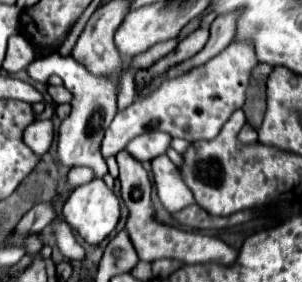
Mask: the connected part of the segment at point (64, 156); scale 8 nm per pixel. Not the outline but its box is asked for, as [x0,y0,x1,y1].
[27,54,119,178]

